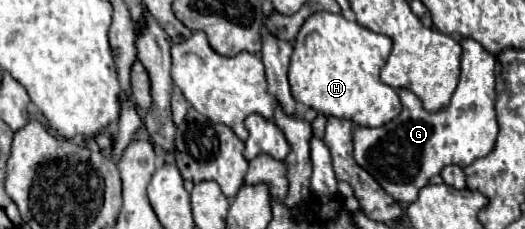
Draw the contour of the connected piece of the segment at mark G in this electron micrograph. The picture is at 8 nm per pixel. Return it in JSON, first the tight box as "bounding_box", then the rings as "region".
{"bounding_box":[354,38,498,204],"region":[[[462,38],[462,76],[446,108],[428,112],[420,98],[406,88],[400,88],[402,112],[380,128],[356,126],[354,160],[362,166],[396,202],[410,204],[434,174],[448,164],[466,168],[476,158],[486,156],[496,142],[498,124],[494,112],[494,56],[476,40]]]}

